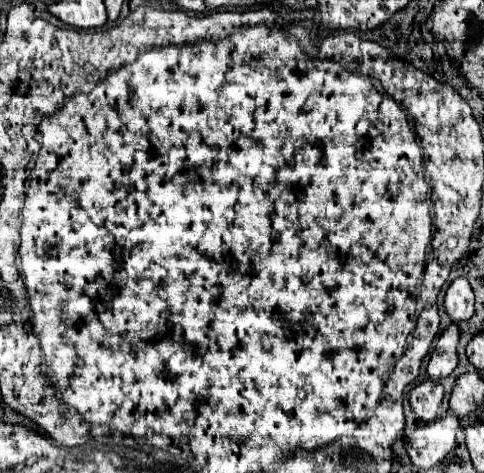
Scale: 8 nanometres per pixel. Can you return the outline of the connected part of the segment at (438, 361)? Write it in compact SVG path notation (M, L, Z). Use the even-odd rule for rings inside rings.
M450 324L438 338L438 344L430 356L430 362L426 366L426 374L432 380L442 380L448 374L452 374L452 370L458 364L458 354L456 354L456 346L458 346L458 338L460 338L460 330L458 324Z

